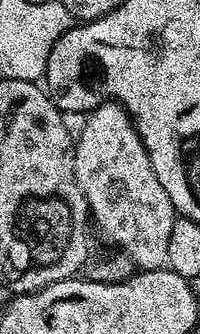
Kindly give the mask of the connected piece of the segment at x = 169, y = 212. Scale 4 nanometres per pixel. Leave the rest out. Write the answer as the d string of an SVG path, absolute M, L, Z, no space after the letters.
M106 101L97 106L83 119L84 127L75 139L76 148L76 183L88 201L88 212L95 229L105 234L112 242L117 242L119 249L127 254L140 270L158 270L167 263L167 250L170 249L170 231L178 217L166 188L158 184L150 156L136 130L132 117L124 111L118 102Z

